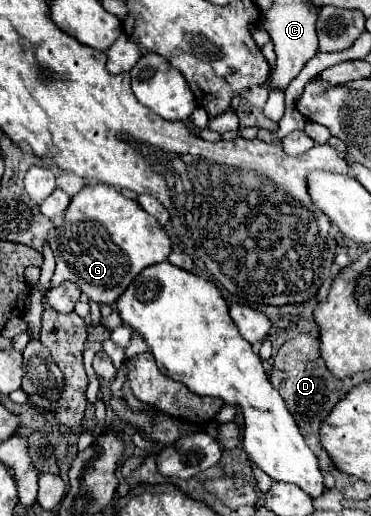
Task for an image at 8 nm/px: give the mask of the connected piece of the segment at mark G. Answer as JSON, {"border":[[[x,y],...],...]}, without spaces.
{"border":[[[98,182],[72,196],[64,212],[64,224],[54,230],[54,236],[50,234],[48,242],[56,254],[56,270],[50,284],[58,286],[64,280],[72,280],[90,300],[110,306],[146,266],[164,262],[172,252],[172,240],[166,230],[136,200],[128,200],[116,188]]]}

